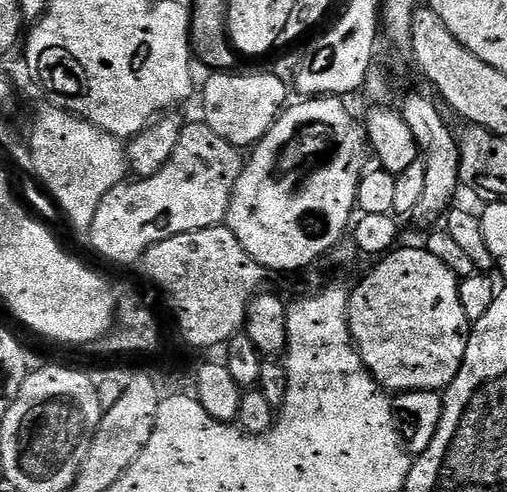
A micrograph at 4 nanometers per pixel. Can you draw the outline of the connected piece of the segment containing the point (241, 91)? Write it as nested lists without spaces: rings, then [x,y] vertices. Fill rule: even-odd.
[[[217,71],[206,79],[205,90],[201,93],[201,109],[205,112],[203,121],[215,135],[223,135],[227,143],[252,147],[263,140],[286,108],[285,85],[273,73],[237,72]]]

